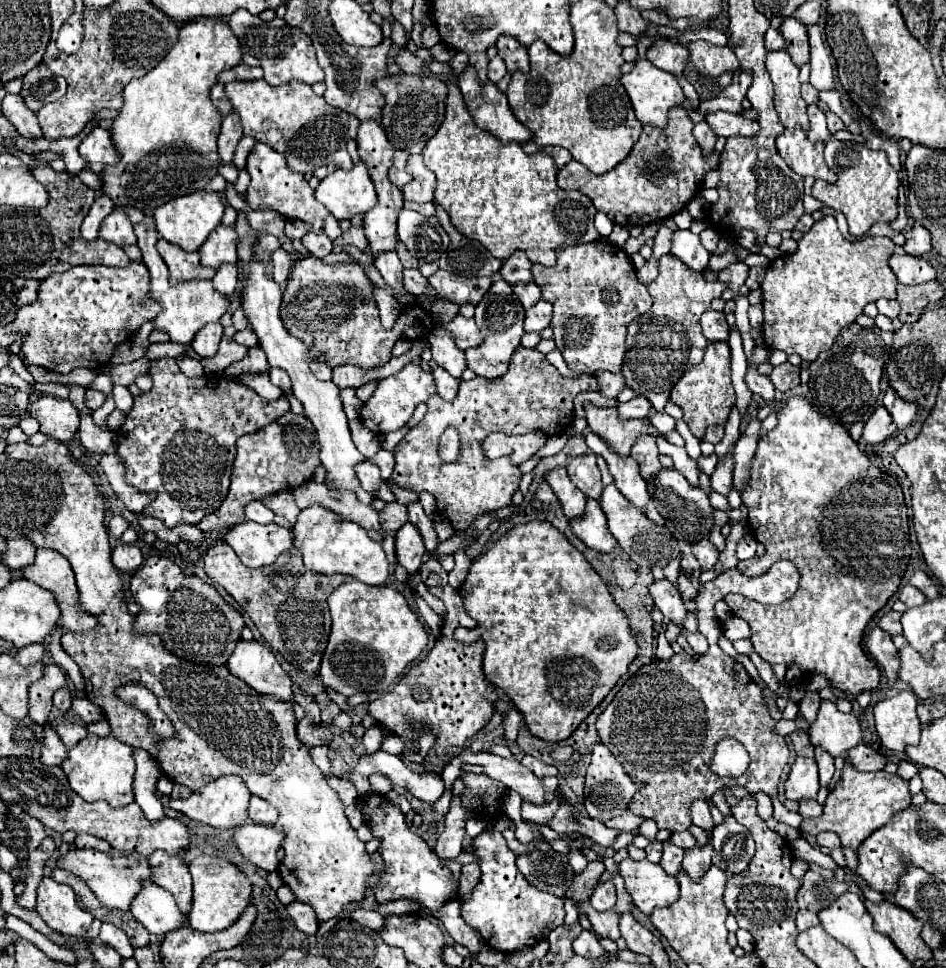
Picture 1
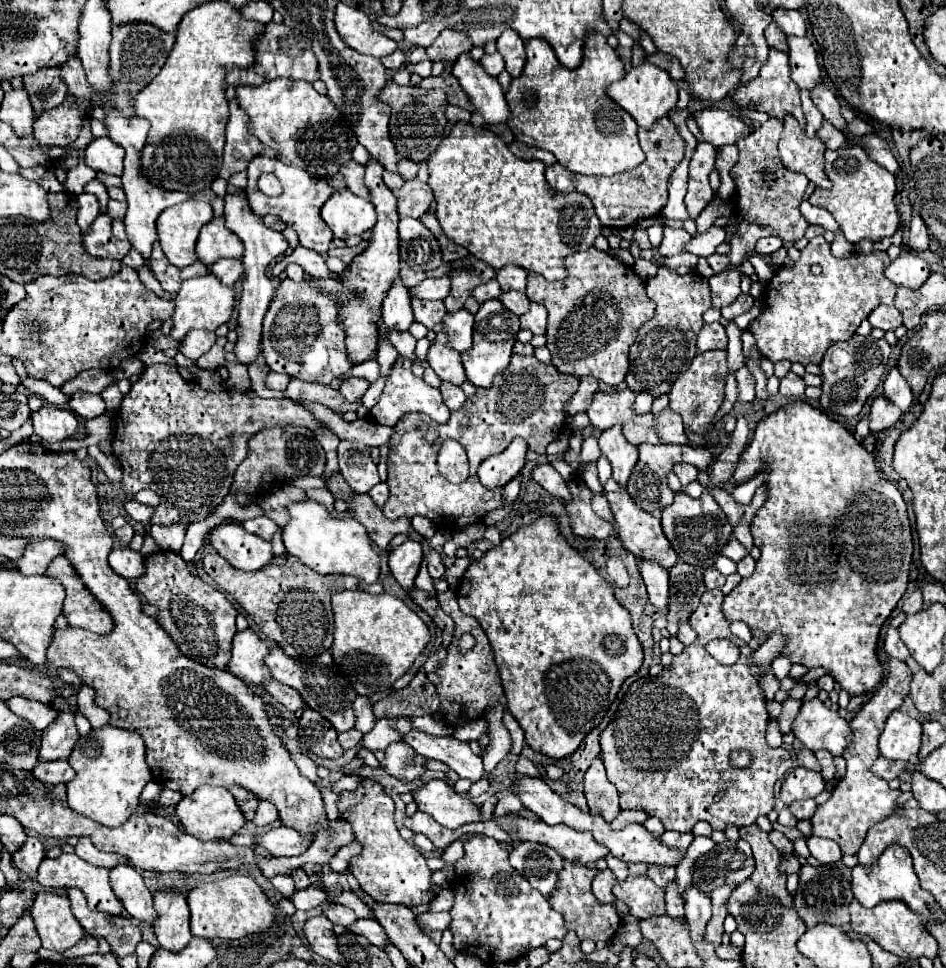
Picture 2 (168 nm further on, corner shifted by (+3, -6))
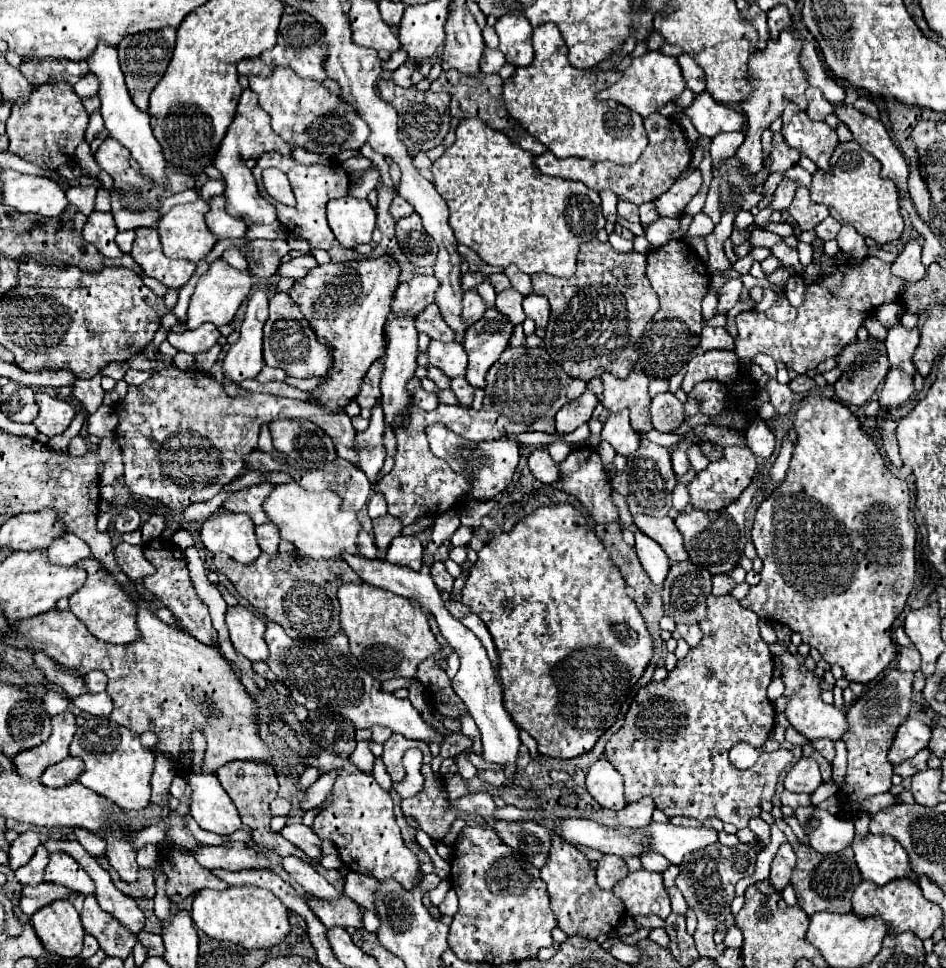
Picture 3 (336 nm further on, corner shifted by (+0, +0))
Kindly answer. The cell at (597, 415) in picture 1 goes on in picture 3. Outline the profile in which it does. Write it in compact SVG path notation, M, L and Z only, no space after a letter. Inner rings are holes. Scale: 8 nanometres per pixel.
M631 371L629 377L617 379L609 373L603 377L603 407L609 413L617 413L621 409L631 411L631 427L639 433L645 435L653 429L651 417L649 417L649 403L651 397L647 393L649 379L643 373Z

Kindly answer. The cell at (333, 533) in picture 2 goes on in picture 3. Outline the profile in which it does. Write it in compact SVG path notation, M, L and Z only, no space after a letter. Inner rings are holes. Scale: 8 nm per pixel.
M297 481L275 485L275 491L267 497L265 513L279 527L281 539L291 541L299 555L311 559L341 559L343 553L361 555L357 547L357 535L361 523L355 511L341 509L341 497L329 489L321 493L305 491Z

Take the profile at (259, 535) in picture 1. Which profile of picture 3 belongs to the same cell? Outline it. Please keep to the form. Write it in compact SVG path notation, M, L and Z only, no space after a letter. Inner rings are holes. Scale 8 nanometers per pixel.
M217 513L199 531L201 543L211 553L227 553L239 563L253 563L261 555L255 525L243 513Z

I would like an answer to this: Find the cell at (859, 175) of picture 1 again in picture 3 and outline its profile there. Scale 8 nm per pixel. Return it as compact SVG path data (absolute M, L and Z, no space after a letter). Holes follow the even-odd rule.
M839 143L831 155L831 171L817 171L813 175L813 183L809 187L811 201L825 205L831 217L835 217L839 223L855 227L859 235L871 237L879 245L891 243L901 237L903 217L899 213L895 183L887 177L881 177L879 171L881 167L877 159L863 151L859 143Z

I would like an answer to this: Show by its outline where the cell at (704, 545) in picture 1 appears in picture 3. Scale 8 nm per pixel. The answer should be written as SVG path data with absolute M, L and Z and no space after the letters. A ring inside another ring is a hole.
M715 575L713 577L713 593L715 595L725 595L735 587L735 579L729 575Z

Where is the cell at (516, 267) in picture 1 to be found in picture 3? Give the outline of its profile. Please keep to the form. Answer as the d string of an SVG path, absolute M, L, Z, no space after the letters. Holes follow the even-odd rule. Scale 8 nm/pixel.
M509 265L505 269L505 275L509 277L513 289L517 289L521 295L529 295L533 293L533 287L531 287L531 277L527 273L523 273L517 265Z

